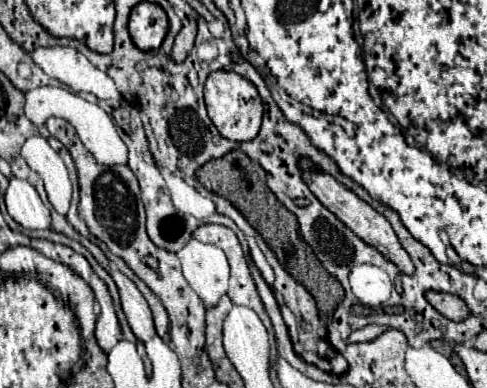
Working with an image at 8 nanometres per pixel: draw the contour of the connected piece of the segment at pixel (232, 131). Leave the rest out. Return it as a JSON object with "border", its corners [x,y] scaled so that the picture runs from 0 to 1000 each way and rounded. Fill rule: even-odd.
{"border":[[[435,186],[419,216],[419,258],[423,258],[423,284],[431,309],[439,314],[444,335],[480,366],[501,366],[517,361],[538,314],[538,258],[526,237],[526,227],[501,206],[485,186]]]}

